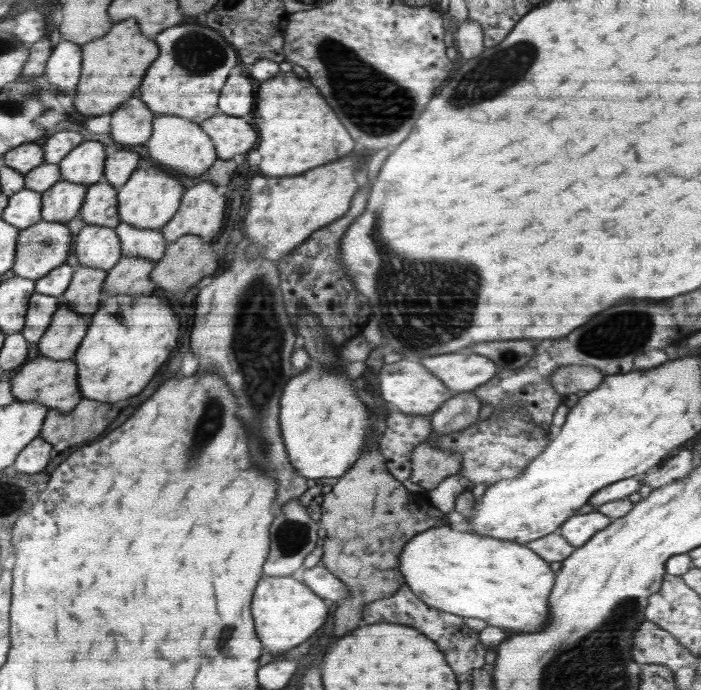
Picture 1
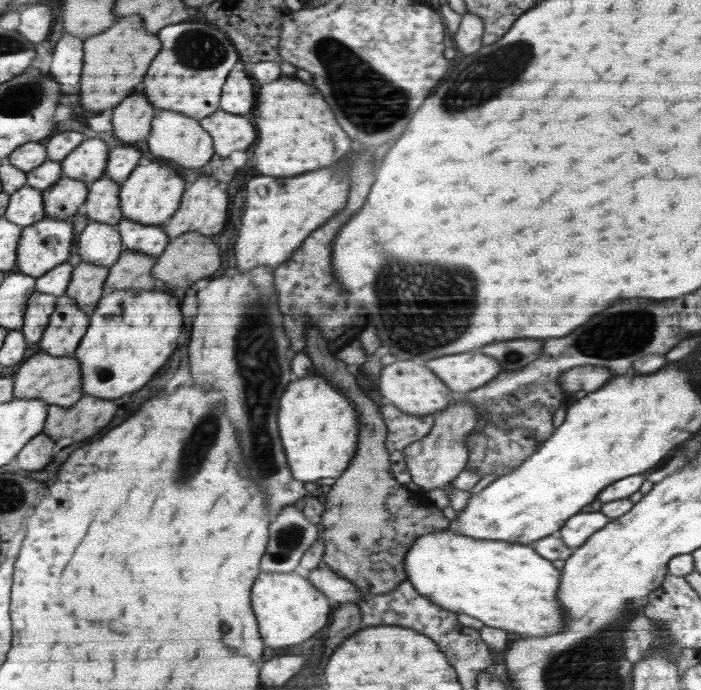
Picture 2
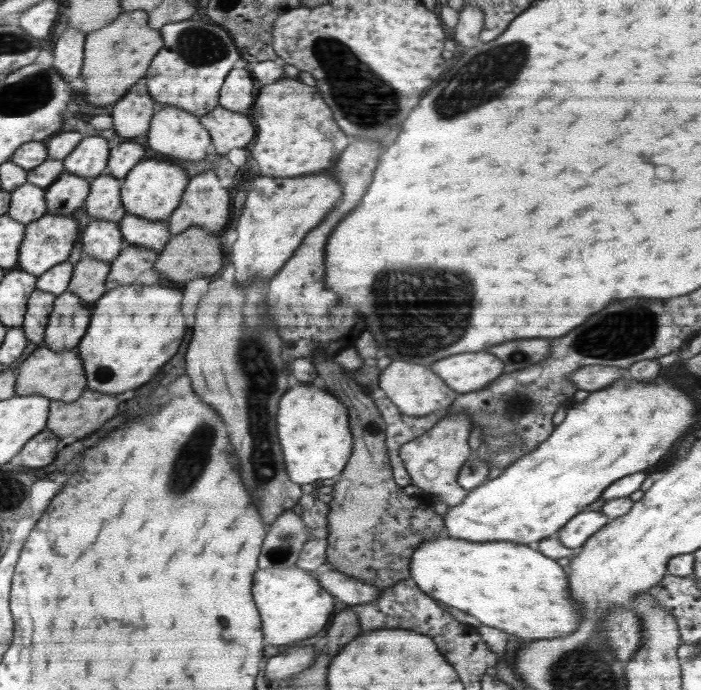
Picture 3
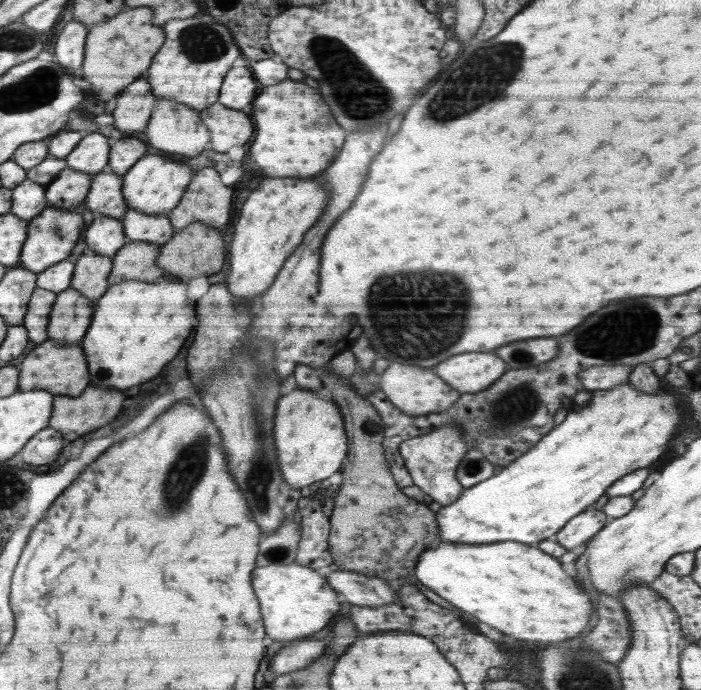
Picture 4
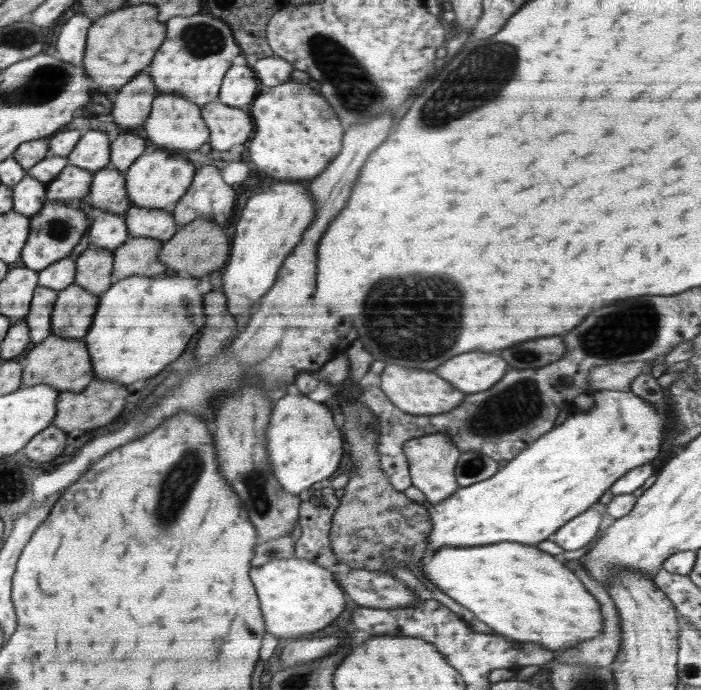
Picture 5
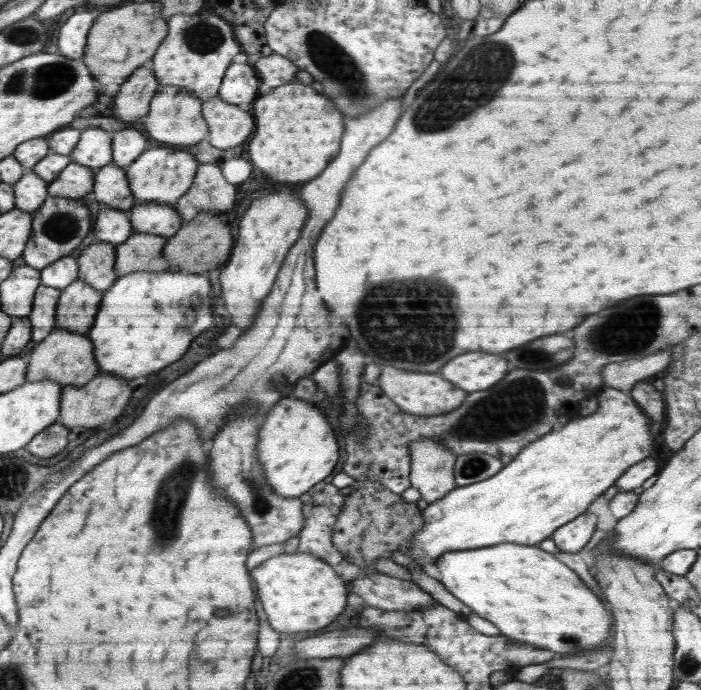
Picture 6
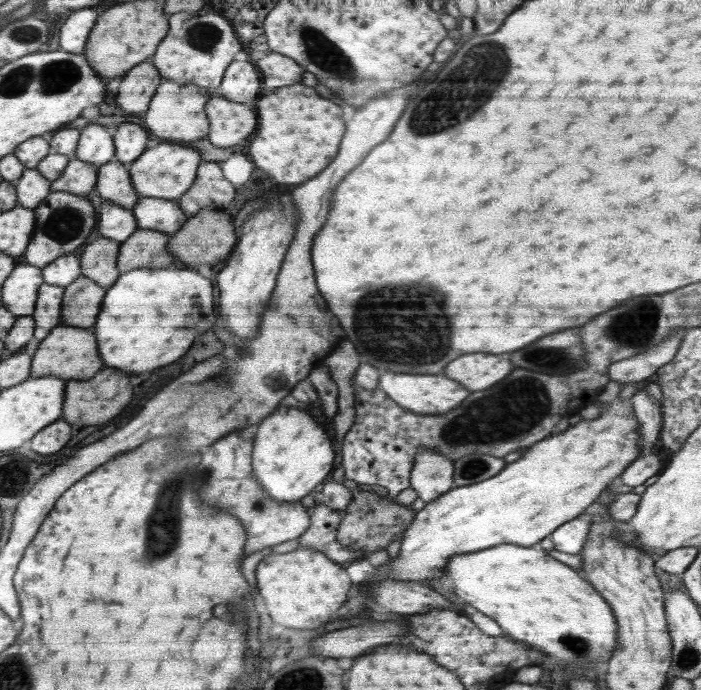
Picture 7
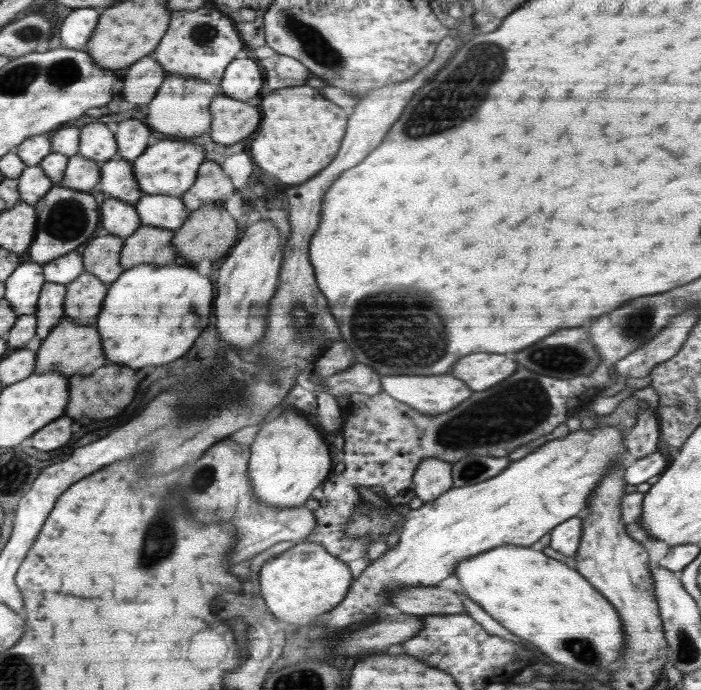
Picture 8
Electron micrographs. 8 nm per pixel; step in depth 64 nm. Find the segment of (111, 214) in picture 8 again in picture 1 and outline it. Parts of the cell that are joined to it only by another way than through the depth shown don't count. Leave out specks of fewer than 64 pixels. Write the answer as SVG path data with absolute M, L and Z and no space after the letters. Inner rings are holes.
M97 224L85 225L80 230L76 236L75 252L78 265L74 271L83 266L109 271L123 257L115 229Z

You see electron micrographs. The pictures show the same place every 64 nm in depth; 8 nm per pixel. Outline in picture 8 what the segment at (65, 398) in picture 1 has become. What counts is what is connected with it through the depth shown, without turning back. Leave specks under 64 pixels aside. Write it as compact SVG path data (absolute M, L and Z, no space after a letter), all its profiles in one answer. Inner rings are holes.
M65 316L42 341L41 348L36 352L33 373L58 372L66 378L74 375L88 377L94 370L108 363L100 342L100 333L95 325L78 325Z

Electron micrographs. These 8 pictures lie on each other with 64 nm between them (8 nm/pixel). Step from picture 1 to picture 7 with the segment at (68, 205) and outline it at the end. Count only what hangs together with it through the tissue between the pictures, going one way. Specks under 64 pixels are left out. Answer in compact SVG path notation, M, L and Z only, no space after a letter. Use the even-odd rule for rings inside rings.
M75 156L62 171L62 174L51 181L50 191L63 191L76 196L88 195L95 187L100 165L82 162Z

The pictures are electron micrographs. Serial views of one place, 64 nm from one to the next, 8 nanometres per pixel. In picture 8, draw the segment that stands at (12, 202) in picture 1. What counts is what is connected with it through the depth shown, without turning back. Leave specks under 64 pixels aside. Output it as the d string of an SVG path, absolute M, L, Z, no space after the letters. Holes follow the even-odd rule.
M26 166L17 178L20 201L35 205L43 196L53 188L54 184L42 170L42 167Z

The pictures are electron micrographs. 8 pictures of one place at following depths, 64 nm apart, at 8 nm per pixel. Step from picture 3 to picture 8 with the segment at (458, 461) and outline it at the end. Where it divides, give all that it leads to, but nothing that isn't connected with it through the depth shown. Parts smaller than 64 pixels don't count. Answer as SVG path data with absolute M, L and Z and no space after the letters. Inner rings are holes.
M424 457L414 471L411 489L427 503L453 486L452 464L434 457Z

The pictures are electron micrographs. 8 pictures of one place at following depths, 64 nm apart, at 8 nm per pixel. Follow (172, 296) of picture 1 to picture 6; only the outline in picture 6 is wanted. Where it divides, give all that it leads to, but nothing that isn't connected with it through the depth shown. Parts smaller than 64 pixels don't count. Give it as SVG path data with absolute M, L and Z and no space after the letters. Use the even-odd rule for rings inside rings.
M200 212L190 222L184 223L171 237L167 237L162 256L169 262L169 268L177 266L183 271L203 274L222 268L229 259L234 243L226 214Z

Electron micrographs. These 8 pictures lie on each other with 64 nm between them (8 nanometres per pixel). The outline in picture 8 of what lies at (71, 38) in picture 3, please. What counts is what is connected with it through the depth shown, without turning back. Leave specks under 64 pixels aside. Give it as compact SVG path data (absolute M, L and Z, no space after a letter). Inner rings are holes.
M92 7L72 9L70 16L62 22L60 39L63 48L84 50L96 28L101 10Z

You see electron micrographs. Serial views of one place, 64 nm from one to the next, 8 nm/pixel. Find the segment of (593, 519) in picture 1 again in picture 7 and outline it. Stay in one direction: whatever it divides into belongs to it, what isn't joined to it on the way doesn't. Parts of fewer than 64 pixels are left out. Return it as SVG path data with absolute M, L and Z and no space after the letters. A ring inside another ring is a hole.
M581 515L554 529L549 535L554 548L568 554L578 554L583 550L593 517Z

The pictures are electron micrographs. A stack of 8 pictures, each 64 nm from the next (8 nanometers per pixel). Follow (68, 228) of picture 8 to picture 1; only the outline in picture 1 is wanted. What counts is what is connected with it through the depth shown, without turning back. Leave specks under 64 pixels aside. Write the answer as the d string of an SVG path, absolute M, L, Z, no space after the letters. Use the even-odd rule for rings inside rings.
M42 220L21 230L17 238L12 272L16 276L38 280L64 264L70 252L72 236L66 223Z

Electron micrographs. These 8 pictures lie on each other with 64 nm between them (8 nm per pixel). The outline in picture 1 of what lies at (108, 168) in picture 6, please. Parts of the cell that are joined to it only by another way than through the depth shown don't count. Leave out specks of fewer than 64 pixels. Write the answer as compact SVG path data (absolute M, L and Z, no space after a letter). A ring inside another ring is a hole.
M100 180L87 188L86 196L80 209L80 218L86 224L97 224L115 228L121 220L118 214L118 188L106 180Z

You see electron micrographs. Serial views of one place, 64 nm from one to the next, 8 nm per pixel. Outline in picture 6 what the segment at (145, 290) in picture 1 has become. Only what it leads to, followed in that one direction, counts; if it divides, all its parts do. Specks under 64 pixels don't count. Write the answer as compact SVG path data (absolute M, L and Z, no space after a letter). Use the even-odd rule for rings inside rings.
M133 232L132 236L116 246L116 278L126 276L131 272L138 272L138 270L146 270L150 260L160 256L166 241L166 236L158 236L148 232Z

